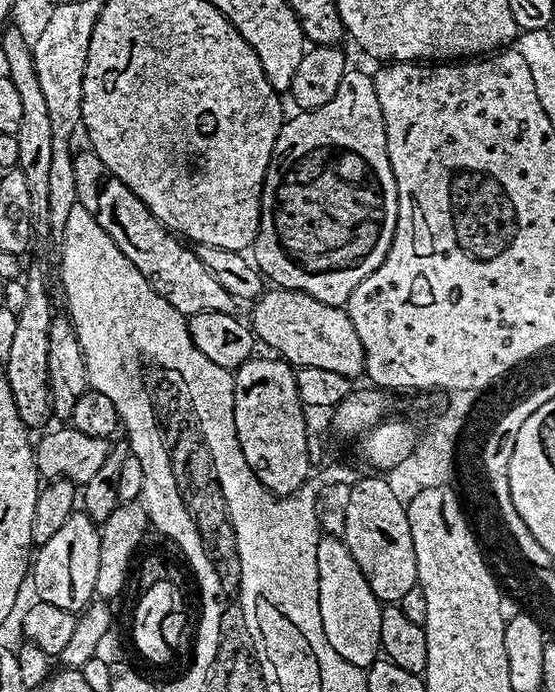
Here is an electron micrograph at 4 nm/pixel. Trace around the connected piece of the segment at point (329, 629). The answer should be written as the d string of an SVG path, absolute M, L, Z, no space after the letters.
M325 535L318 542L318 606L326 642L330 642L346 662L367 666L377 660L381 651L381 601L370 590L343 539L330 535Z

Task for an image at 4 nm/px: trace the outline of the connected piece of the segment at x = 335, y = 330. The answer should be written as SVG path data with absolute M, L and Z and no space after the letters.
M277 287L276 292L265 291L251 305L250 327L257 341L269 344L273 353L279 354L296 368L318 366L321 370L334 370L337 374L356 378L364 372L364 347L354 322L350 322L343 307L318 302L305 292Z

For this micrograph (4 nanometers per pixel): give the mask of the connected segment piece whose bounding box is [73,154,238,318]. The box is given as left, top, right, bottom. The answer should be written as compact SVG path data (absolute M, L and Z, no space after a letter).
M77 155L73 162L78 203L90 210L94 222L110 234L114 246L130 258L138 274L150 282L152 289L185 318L199 312L235 313L237 301L222 288L195 251L177 233L165 228L164 223L108 169L102 158L87 155Z

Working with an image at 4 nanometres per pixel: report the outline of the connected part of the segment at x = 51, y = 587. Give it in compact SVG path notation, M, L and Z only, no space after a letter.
M77 510L70 518L66 518L66 523L52 535L50 542L39 545L30 564L30 584L36 587L36 592L40 595L37 596L39 603L58 606L58 610L77 614L93 603L96 596L95 583L98 581L99 538L100 529L96 523L83 510Z

